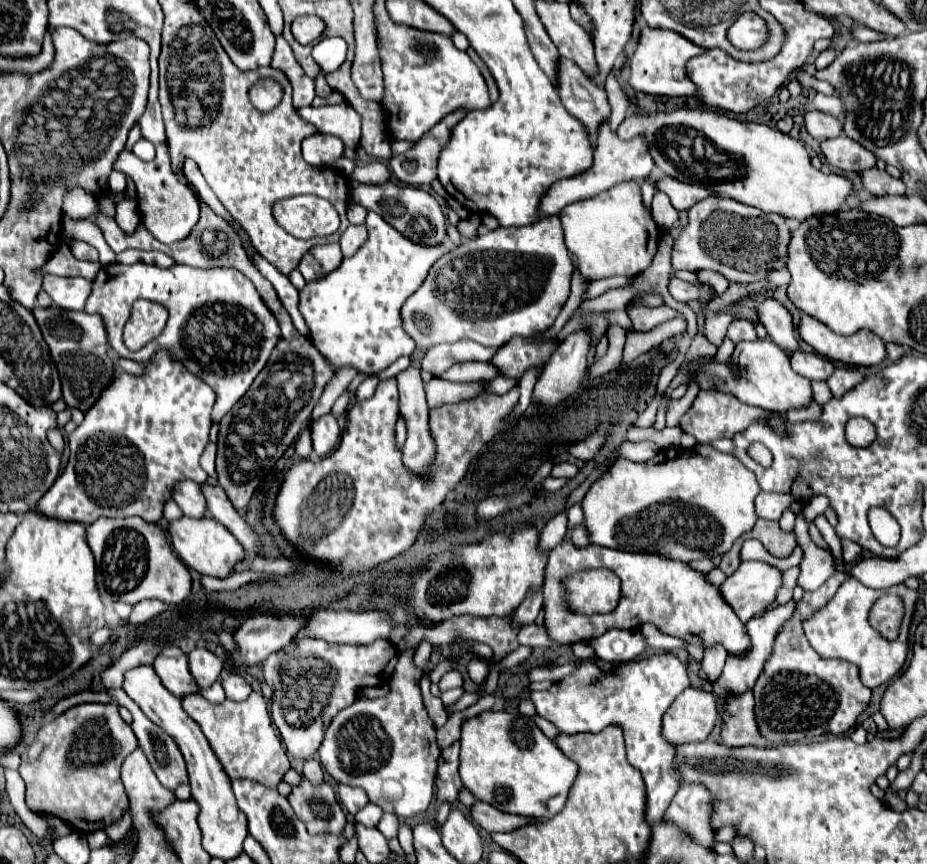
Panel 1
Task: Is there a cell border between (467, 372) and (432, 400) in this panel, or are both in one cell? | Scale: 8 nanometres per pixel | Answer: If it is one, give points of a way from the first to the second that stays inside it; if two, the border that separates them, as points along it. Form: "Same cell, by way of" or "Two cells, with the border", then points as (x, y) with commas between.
Two cells, with the border (440, 376), (441, 379), (447, 381), (463, 383), (470, 383), (480, 380), (487, 381)

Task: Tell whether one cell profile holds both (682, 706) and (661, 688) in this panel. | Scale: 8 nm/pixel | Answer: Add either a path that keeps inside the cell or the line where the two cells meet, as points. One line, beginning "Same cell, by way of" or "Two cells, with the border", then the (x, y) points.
Two cells, with the border (676, 746), (667, 743), (667, 740), (663, 739), (661, 735), (662, 720), (664, 719), (665, 711), (668, 711), (671, 703), (690, 686)

